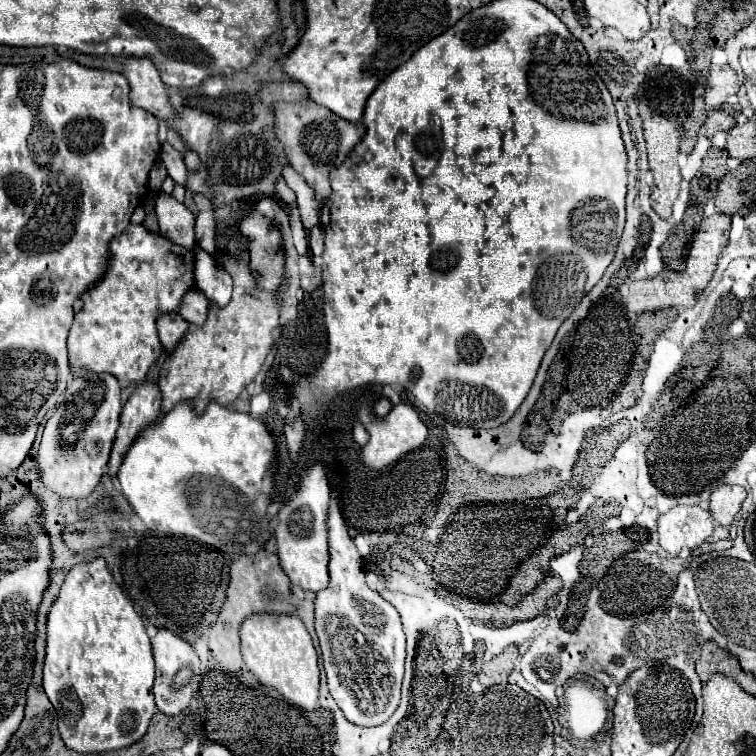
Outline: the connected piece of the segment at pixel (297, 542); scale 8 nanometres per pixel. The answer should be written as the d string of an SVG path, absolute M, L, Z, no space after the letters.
M313 464L301 476L301 486L287 500L287 506L279 512L279 522L275 526L277 554L281 560L281 568L291 578L291 582L301 586L303 590L319 592L329 584L327 514L329 514L327 474L325 474L325 468L321 464Z

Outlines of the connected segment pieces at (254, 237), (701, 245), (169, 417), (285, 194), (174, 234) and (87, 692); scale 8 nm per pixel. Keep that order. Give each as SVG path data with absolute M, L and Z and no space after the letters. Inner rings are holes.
M257 208L251 210L249 214L245 214L245 218L241 218L239 228L241 228L243 238L247 238L247 242L249 242L247 244L247 248L249 248L249 266L251 266L253 276L257 278L257 288L259 290L269 290L269 292L279 290L281 284L287 278L287 266L285 266L287 252L281 250L281 248L285 248L285 240L283 240L281 230L277 228L277 224L271 218L261 214Z
M715 214L703 218L695 238L691 240L691 248L689 248L689 256L687 256L683 272L675 272L667 268L665 264L659 266L657 262L639 262L639 266L633 272L629 272L629 278L625 278L625 284L619 288L621 306L625 306L626 314L627 310L633 314L641 314L649 310L653 312L653 310L663 310L663 308L695 306L699 292L711 282L721 250L727 246L729 226L731 226L731 216L727 214ZM641 278L649 278L649 280L641 280Z
M181 402L173 412L159 416L157 424L149 426L149 430L133 442L117 478L121 492L151 532L187 536L227 554L257 554L273 538L267 518L267 508L275 492L275 480L269 472L273 458L275 444L263 422L249 414L217 406L215 402L207 406L205 416L197 416L189 402Z
M285 180L277 182L277 194L285 204L295 204L295 192L285 184Z
M161 192L155 200L155 212L165 238L185 248L195 246L195 214L185 204Z
M97 558L89 564L73 566L49 612L47 656L43 668L43 688L57 710L59 734L65 746L77 754L101 754L127 748L141 740L157 712L152 694L154 679L155 663L143 618L133 610L133 604L109 574L105 560Z

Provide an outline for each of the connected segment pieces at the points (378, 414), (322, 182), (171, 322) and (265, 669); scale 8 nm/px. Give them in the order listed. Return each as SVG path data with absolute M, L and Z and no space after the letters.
M377 398L375 402L373 402L373 414L375 414L375 418L385 418L385 414L389 414L389 410L391 410L391 402L387 398Z
M297 82L283 84L265 84L259 92L259 98L275 108L277 114L277 134L281 134L281 142L285 142L285 152L289 154L291 166L305 178L305 182L315 190L315 198L323 204L331 194L329 170L339 166L353 146L365 136L363 122L347 122L327 110L325 106L315 104L307 96L307 88Z
M165 314L157 320L157 330L159 330L161 344L165 348L165 354L169 356L187 334L189 322L185 322L179 314Z
M255 614L241 626L241 652L247 670L269 688L275 688L291 704L315 710L319 704L319 666L311 636L297 616Z

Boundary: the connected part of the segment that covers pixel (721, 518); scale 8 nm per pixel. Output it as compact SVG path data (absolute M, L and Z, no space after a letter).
M721 486L711 494L709 510L721 526L729 526L747 498L747 490L741 486Z

